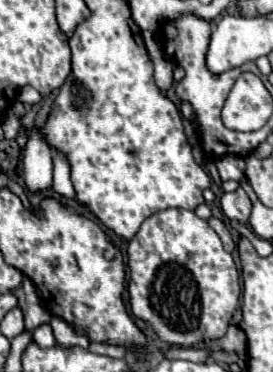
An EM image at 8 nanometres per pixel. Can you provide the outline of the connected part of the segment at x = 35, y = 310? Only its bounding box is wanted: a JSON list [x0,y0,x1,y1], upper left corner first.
[22,277,52,331]

